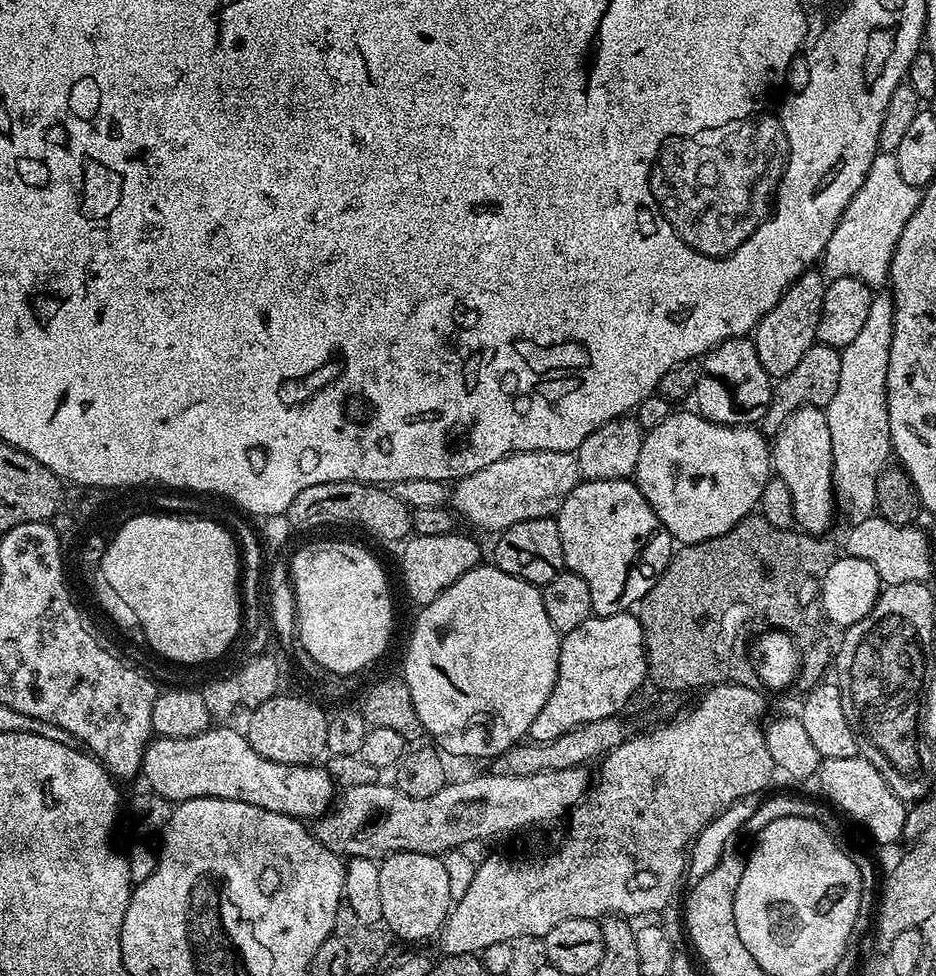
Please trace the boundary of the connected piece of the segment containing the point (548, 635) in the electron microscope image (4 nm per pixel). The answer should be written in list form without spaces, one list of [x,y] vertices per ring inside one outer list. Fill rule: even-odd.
[[[481,562],[475,568],[466,570],[458,582],[446,586],[438,598],[423,605],[416,616],[416,625],[412,628],[412,637],[408,640],[408,653],[404,656],[404,685],[410,690],[410,698],[414,698],[414,710],[418,710],[418,718],[422,722],[425,733],[433,736],[435,747],[441,753],[449,752],[452,756],[488,756],[495,758],[508,748],[513,748],[528,736],[534,718],[538,718],[538,710],[546,706],[546,698],[554,690],[554,682],[558,674],[558,654],[560,653],[561,633],[550,626],[550,618],[546,618],[546,606],[542,606],[542,591],[537,585],[526,582],[522,578],[514,578],[514,574],[506,574],[506,570],[498,570],[491,562]]]

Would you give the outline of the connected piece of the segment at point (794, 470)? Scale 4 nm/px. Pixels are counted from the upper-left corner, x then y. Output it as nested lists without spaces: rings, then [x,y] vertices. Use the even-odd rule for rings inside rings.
[[[807,406],[794,410],[776,431],[770,444],[772,471],[790,490],[796,524],[809,534],[824,534],[838,512],[836,489],[832,483],[832,447],[825,409]]]

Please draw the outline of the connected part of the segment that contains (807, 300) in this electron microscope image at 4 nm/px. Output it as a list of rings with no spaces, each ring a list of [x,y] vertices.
[[[809,270],[803,272],[791,286],[782,294],[782,298],[761,318],[754,329],[754,343],[758,350],[758,362],[762,364],[762,370],[770,378],[779,378],[790,374],[798,362],[802,362],[802,354],[810,350],[810,346],[817,343],[816,331],[818,330],[818,318],[822,314],[822,302],[824,301],[824,290],[826,280],[819,271]]]

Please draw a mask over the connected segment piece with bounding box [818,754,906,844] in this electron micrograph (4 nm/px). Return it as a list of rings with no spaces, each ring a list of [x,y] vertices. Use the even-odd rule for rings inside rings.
[[[857,754],[850,758],[821,759],[818,769],[820,788],[828,795],[832,804],[837,804],[852,820],[857,820],[880,844],[892,844],[901,839],[904,833],[905,801],[900,800],[886,786],[882,774],[870,766],[863,756]]]

